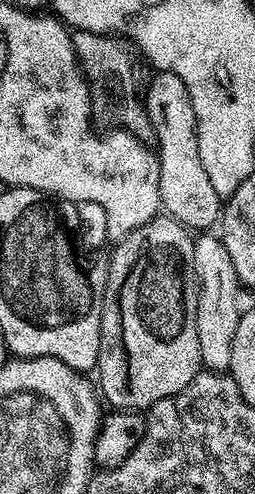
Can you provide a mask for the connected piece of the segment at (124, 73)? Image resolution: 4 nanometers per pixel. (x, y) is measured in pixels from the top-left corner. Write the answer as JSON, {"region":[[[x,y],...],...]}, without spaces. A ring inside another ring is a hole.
{"region":[[[85,29],[72,33],[72,45],[76,48],[76,59],[85,78],[100,77],[94,81],[94,93],[97,98],[109,97],[112,100],[112,121],[117,130],[131,133],[140,142],[149,147],[156,145],[156,132],[141,94],[136,94],[136,61],[129,42],[120,35],[91,33]]]}

